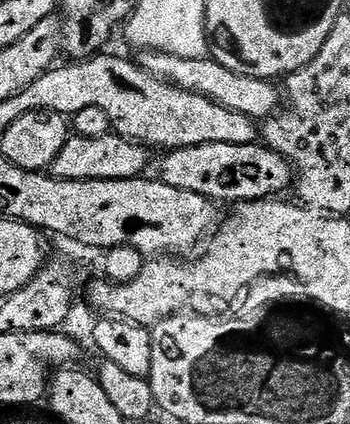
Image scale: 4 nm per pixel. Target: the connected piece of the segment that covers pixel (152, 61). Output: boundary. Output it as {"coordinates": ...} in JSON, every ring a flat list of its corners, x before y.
{"coordinates":[[144,51,139,54,138,64,159,81,169,81,177,85,182,91,190,91,202,95,219,105,225,105,230,111,238,111,242,115,252,118,257,123,263,123,281,108,282,93,275,89,272,81,254,79,250,75,238,75,234,71,226,71,222,63,208,57,202,59,182,59,178,55,169,53,153,53]]}

